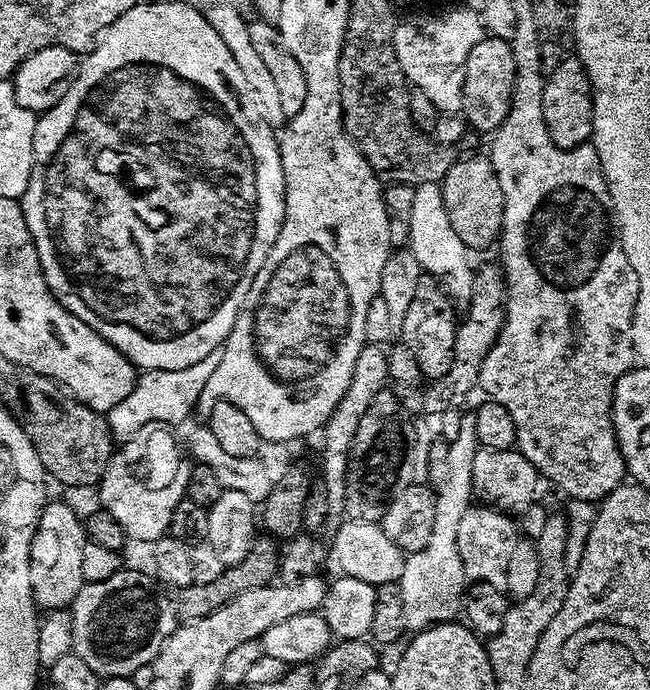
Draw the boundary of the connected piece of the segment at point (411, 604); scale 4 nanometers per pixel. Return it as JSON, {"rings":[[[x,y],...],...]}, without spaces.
{"rings":[[[440,520],[432,532],[430,544],[407,555],[403,576],[398,581],[398,598],[407,616],[428,616],[428,620],[424,620],[426,629],[435,624],[451,623],[459,615],[467,582],[458,555],[455,525],[446,525]]]}

